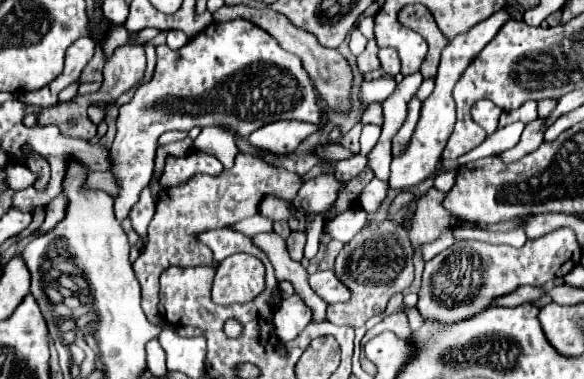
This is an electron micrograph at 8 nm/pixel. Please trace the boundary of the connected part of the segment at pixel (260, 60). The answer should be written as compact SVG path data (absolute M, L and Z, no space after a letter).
M231 20L223 24L211 22L203 32L191 38L183 48L169 50L167 46L157 46L157 66L149 82L141 84L129 104L119 108L117 136L111 146L111 158L115 162L113 172L119 178L121 194L115 198L115 216L125 220L131 206L139 200L139 194L149 184L153 174L153 158L157 150L157 138L167 130L189 132L193 126L213 126L227 124L235 128L241 136L249 136L259 126L277 120L301 120L311 124L321 124L323 106L319 104L317 90L301 64L297 54L291 54L279 46L279 42L247 20Z

